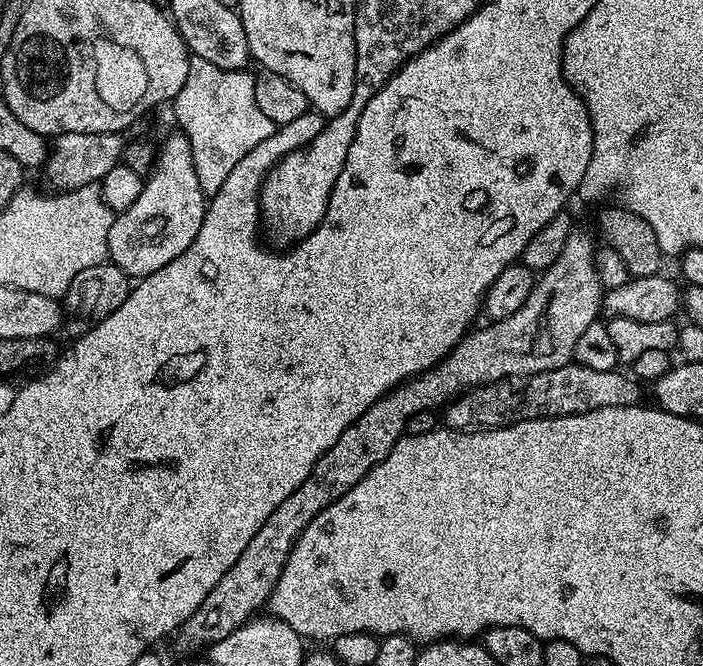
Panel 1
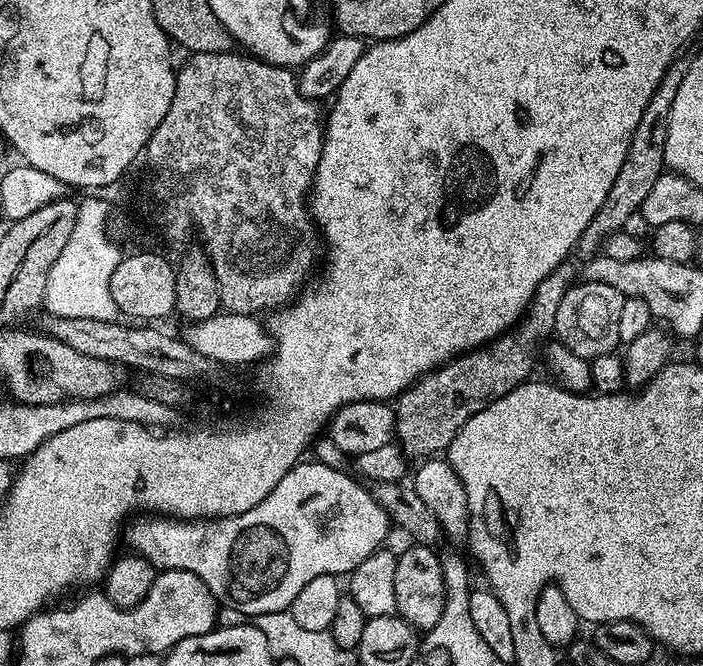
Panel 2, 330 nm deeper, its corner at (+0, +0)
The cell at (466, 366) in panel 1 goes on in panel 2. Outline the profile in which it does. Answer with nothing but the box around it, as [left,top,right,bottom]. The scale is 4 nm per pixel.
[555,282,625,362]

